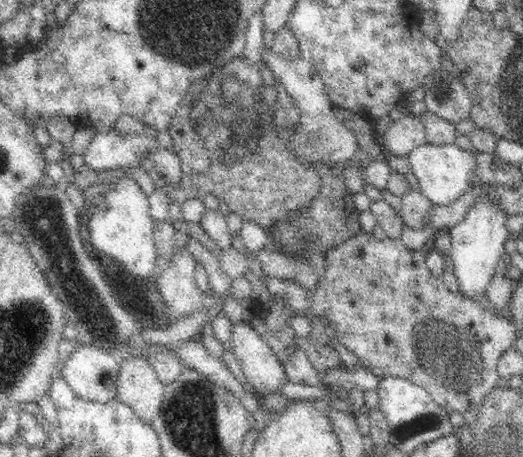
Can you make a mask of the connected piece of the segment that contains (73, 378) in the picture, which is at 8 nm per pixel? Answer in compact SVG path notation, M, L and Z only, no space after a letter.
M82 344L64 368L80 401L110 405L117 398L121 365L112 353Z

